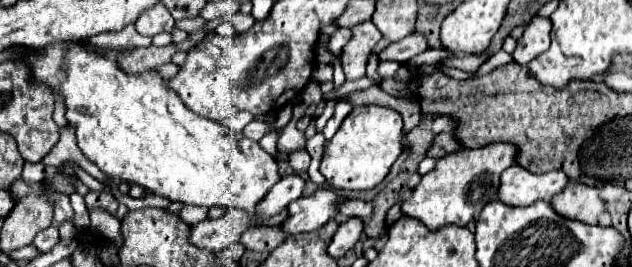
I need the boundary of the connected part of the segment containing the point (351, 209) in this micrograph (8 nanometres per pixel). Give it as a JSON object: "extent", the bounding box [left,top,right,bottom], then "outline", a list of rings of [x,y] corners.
{"extent":[336,199,373,224],"outline":[[[351,199],[338,206],[336,220],[340,224],[341,220],[345,220],[345,218],[359,217],[361,219],[367,219],[370,218],[372,212],[373,206],[371,202],[361,199]]]}

